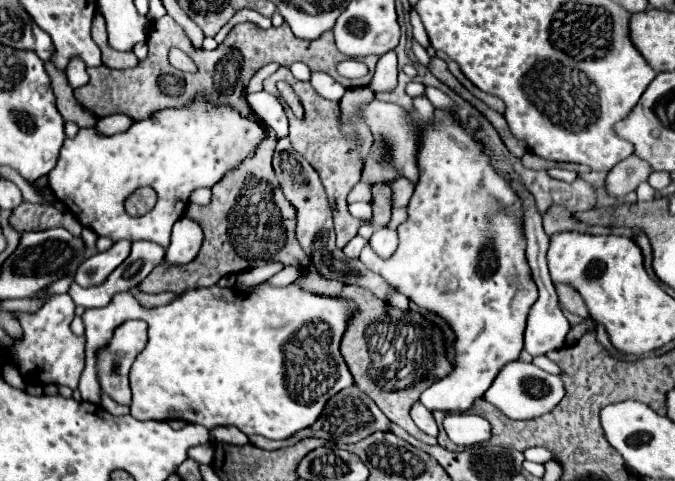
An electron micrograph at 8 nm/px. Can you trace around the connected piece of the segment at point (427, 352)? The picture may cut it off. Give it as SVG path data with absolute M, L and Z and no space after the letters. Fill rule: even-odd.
M324 282L324 288L320 288L320 296L344 296L348 300L356 300L356 306L360 308L360 312L356 312L356 316L352 316L352 320L348 322L348 328L340 344L340 352L348 364L348 370L354 376L354 384L364 394L368 394L394 424L402 426L408 434L412 434L420 442L436 444L436 438L424 434L412 422L410 408L432 382L440 380L452 370L444 346L444 332L442 332L444 320L432 314L432 326L430 326L428 316L424 318L420 312L408 312L408 314L398 312L394 308L388 308L388 304L378 300L376 296L372 296L372 292L358 286L346 286L342 282ZM374 322L386 324L386 328L392 328L392 332L400 332L400 336L364 336L368 328L376 328Z

